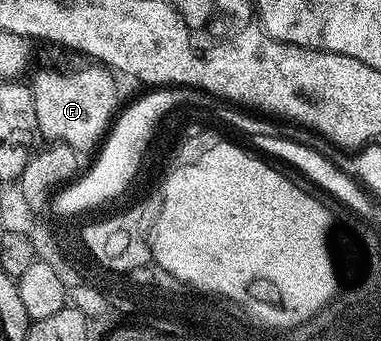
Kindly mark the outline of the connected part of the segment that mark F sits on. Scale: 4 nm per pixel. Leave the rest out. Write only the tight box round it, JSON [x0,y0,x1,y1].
[31,64,117,152]

